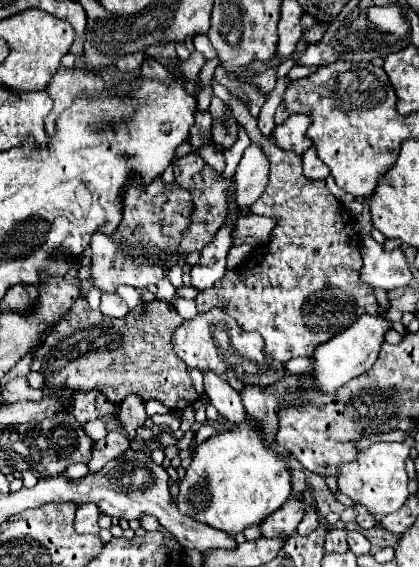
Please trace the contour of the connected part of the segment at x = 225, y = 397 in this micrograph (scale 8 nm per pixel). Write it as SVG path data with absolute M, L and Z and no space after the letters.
M213 372L205 374L203 378L205 378L205 394L209 396L217 412L233 426L243 424L247 420L247 412L243 408L241 396L225 380L221 380L219 376L213 376Z

